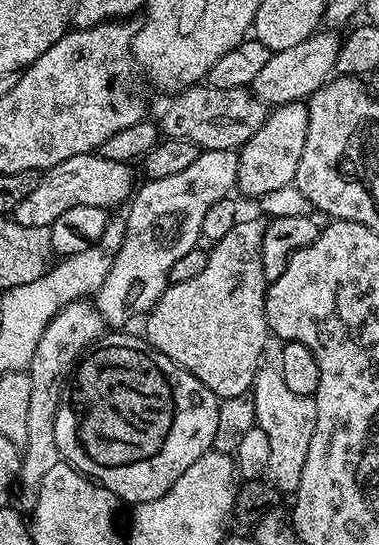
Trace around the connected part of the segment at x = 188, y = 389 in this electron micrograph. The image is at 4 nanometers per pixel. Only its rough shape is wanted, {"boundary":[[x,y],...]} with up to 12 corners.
{"boundary":[[139,334],[78,358],[61,460],[119,502],[211,452],[220,399]]}

